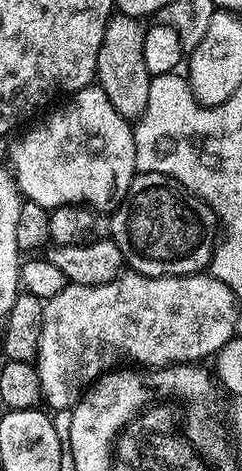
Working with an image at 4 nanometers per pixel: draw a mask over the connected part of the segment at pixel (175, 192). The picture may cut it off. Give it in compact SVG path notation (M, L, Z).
M151 171L135 174L122 204L109 219L109 238L120 249L125 266L150 279L205 272L220 239L218 215L205 201L172 177Z

